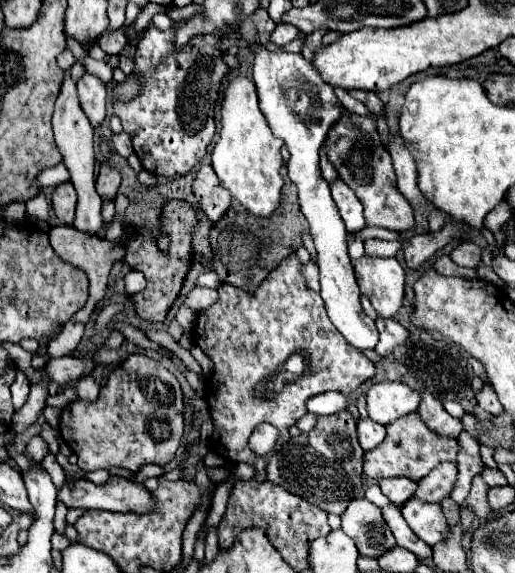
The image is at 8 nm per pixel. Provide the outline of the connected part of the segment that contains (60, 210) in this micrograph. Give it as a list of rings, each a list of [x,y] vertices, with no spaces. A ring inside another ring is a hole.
[[[69,181],[57,185],[57,189],[51,195],[51,207],[53,207],[53,213],[57,215],[57,219],[63,225],[73,225],[73,221],[75,221],[75,205],[77,205],[75,187]]]

